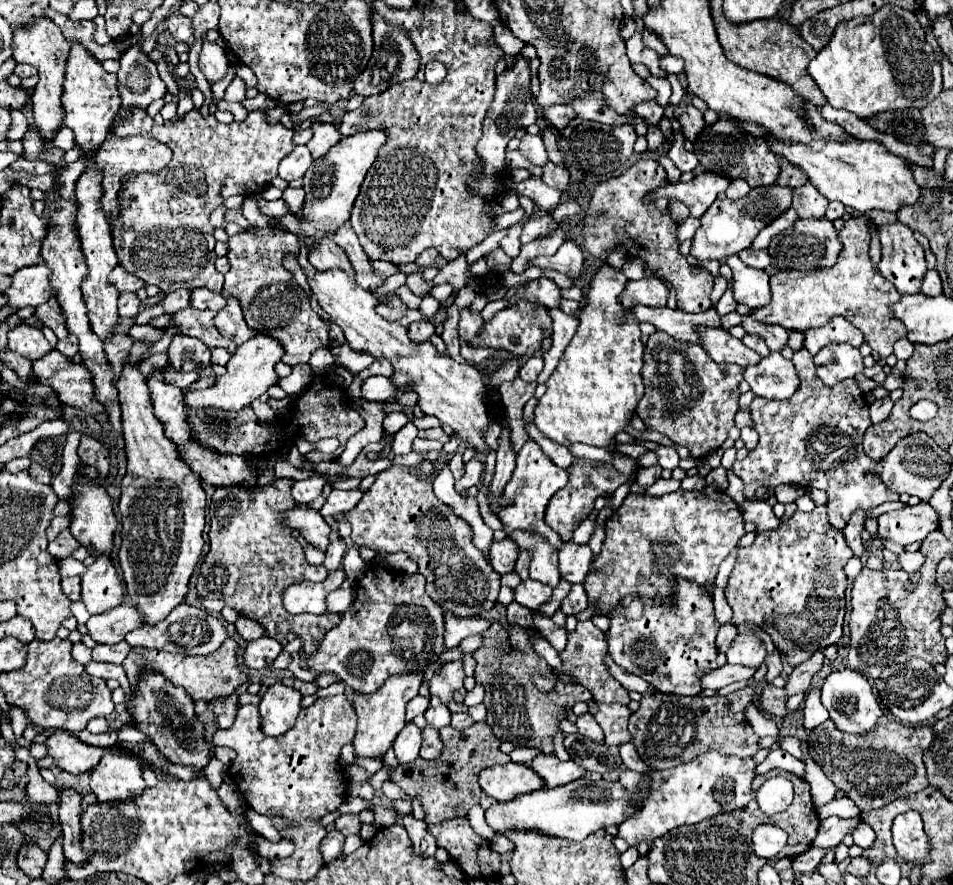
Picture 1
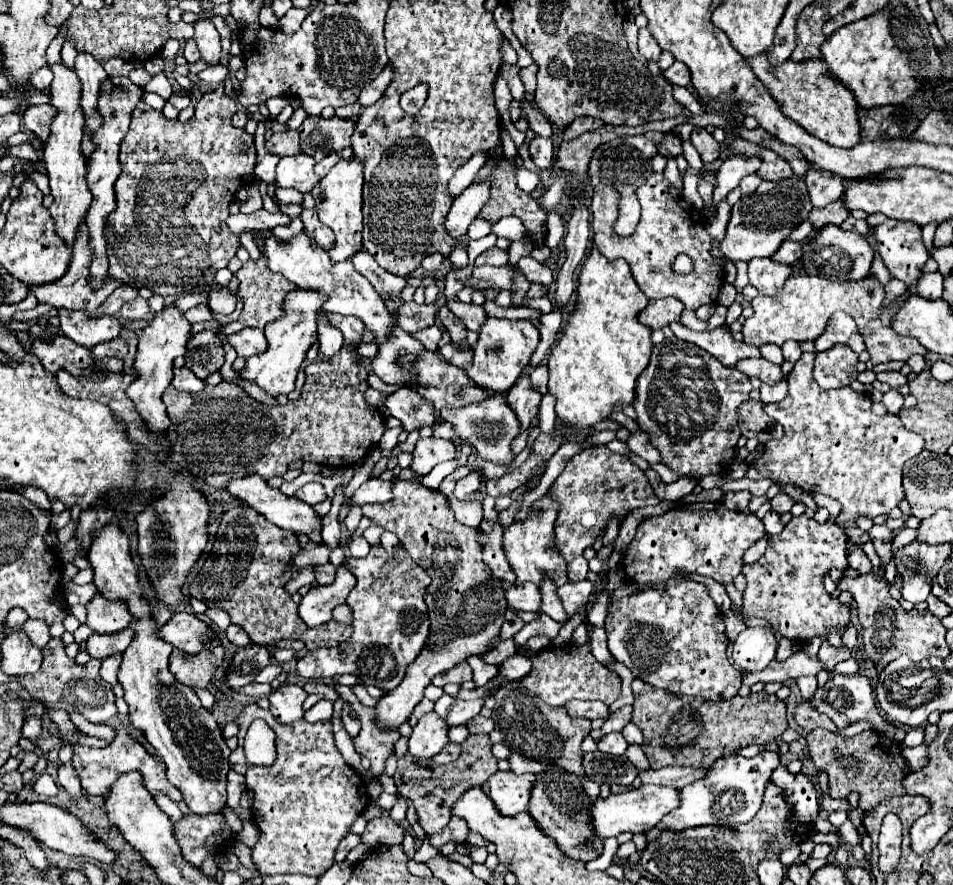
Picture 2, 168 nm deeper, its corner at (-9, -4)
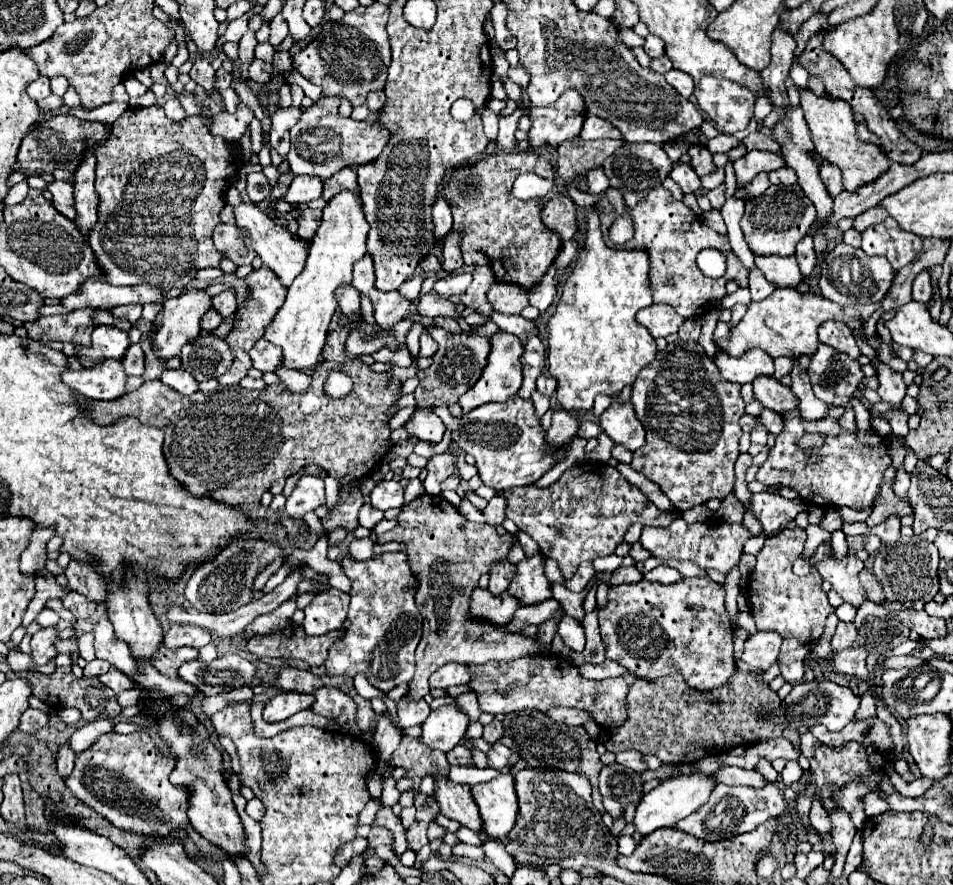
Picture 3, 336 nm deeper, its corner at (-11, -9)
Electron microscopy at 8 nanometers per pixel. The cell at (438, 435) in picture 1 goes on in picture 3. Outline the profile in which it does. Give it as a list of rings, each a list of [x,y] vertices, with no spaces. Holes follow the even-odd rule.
[[[440,453],[436,457],[432,457],[426,465],[428,469],[428,477],[424,481],[424,489],[428,495],[438,495],[440,493],[440,483],[456,473],[456,465],[454,465],[454,455],[452,453]]]

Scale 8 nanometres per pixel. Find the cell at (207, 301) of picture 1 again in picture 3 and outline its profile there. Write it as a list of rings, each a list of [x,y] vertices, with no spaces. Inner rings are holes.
[[[234,289],[222,291],[220,295],[216,295],[216,297],[212,299],[212,305],[214,305],[214,309],[216,309],[222,317],[232,315],[232,313],[236,311],[236,291],[234,291]]]

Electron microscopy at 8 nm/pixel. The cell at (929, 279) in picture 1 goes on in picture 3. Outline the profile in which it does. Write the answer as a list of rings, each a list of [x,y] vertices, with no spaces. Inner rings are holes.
[[[922,271],[916,275],[912,283],[912,299],[918,303],[928,303],[932,297],[932,287],[930,287],[930,275],[928,271]]]

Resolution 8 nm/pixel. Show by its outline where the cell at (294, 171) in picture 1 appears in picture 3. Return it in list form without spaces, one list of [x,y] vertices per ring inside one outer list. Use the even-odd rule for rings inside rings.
[[[300,175],[292,179],[292,185],[286,193],[286,201],[288,203],[310,203],[312,199],[322,197],[322,187],[324,181],[320,177],[310,177],[310,175]]]

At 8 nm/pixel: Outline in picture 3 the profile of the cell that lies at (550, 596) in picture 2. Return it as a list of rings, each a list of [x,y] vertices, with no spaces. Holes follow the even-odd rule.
[[[564,615],[564,619],[562,619],[560,625],[558,625],[558,635],[560,635],[560,637],[564,639],[564,643],[566,643],[572,651],[576,651],[576,653],[580,653],[580,651],[584,649],[584,645],[586,645],[584,629],[582,629],[580,621],[576,621],[574,617],[566,617],[566,615]]]

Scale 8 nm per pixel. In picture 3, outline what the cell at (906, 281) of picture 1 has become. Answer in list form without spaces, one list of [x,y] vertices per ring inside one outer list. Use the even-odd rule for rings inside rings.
[[[892,217],[862,231],[862,251],[868,255],[884,255],[896,271],[912,263],[920,249],[922,237],[900,229]]]

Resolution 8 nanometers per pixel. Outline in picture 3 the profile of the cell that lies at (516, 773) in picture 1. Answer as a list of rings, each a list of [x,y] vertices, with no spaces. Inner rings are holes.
[[[498,775],[488,783],[472,785],[472,797],[476,797],[480,819],[484,819],[484,833],[488,833],[490,839],[504,839],[518,813],[514,777]]]

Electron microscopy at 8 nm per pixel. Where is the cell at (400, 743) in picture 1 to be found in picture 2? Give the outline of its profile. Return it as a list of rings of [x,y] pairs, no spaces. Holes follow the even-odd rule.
[[[434,712],[422,716],[418,724],[412,730],[412,736],[408,740],[408,750],[416,758],[432,758],[448,744],[448,726],[446,722],[436,716]]]

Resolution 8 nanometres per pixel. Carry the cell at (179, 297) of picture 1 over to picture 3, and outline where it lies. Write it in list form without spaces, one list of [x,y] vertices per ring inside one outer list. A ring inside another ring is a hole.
[[[210,307],[210,309],[206,311],[206,317],[202,319],[202,329],[206,329],[206,331],[214,331],[220,323],[222,323],[220,313],[216,313],[216,311]]]

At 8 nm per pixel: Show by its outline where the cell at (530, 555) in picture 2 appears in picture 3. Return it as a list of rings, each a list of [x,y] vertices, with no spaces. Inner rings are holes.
[[[534,555],[532,559],[524,559],[516,565],[518,575],[510,583],[508,593],[512,593],[512,597],[516,597],[520,605],[536,605],[538,601],[546,601],[552,597],[550,581],[544,575],[542,561],[542,555]]]

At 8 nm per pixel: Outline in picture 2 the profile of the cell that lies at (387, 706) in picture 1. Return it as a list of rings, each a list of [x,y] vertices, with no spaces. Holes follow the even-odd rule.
[[[396,482],[394,484],[394,500],[386,502],[386,504],[364,504],[362,514],[366,518],[370,518],[374,524],[382,526],[384,530],[394,532],[400,538],[402,546],[412,556],[412,560],[416,564],[422,564],[422,568],[432,578],[432,584],[426,590],[426,606],[428,606],[430,622],[432,622],[430,624],[430,638],[428,638],[424,650],[420,652],[420,656],[406,668],[406,676],[404,676],[402,684],[398,684],[398,688],[394,688],[392,692],[384,694],[374,706],[376,724],[382,730],[398,730],[400,724],[408,722],[414,706],[424,698],[424,690],[436,674],[448,672],[450,668],[454,668],[454,664],[464,662],[468,656],[472,656],[472,654],[482,656],[488,650],[490,640],[496,638],[498,632],[500,632],[500,626],[504,622],[504,612],[508,610],[508,604],[506,604],[502,582],[488,572],[488,568],[482,560],[482,546],[476,542],[476,530],[470,528],[470,526],[460,524],[454,518],[454,514],[450,512],[450,508],[446,504],[444,494],[440,494],[436,490],[430,490],[422,484]]]

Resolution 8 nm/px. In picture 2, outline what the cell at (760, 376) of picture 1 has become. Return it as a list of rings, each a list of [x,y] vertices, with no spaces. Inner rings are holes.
[[[786,378],[774,386],[770,384],[762,384],[760,386],[760,400],[764,404],[770,404],[770,402],[780,402],[782,398],[786,396]]]

